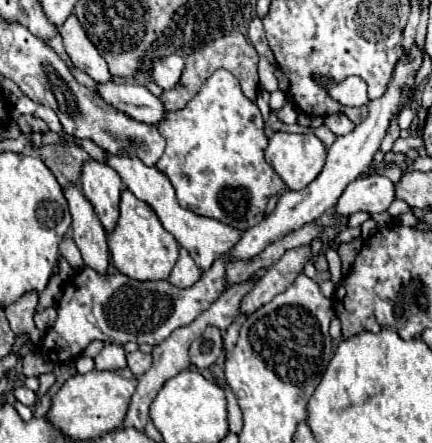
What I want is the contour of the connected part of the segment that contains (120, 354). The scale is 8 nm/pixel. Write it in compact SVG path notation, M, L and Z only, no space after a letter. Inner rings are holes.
M106 344L104 350L94 358L96 370L120 370L126 368L124 348L118 344Z

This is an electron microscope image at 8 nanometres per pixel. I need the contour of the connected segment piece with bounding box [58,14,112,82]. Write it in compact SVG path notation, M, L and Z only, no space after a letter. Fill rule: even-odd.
M74 14L64 22L64 26L58 28L58 32L64 40L66 54L70 56L72 64L78 70L86 72L96 82L110 82L112 80L108 66L104 64L104 58L100 56L100 52L96 52L94 44L88 40L86 32L82 30L82 26Z

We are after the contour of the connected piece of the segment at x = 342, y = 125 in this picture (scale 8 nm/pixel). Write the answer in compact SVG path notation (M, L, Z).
M330 114L324 118L324 124L336 134L336 136L342 136L342 134L348 134L354 124L344 116L344 114Z

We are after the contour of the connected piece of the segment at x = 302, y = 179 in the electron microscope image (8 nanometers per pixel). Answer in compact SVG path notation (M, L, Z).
M276 132L264 154L288 190L302 190L324 168L326 146L314 134Z

